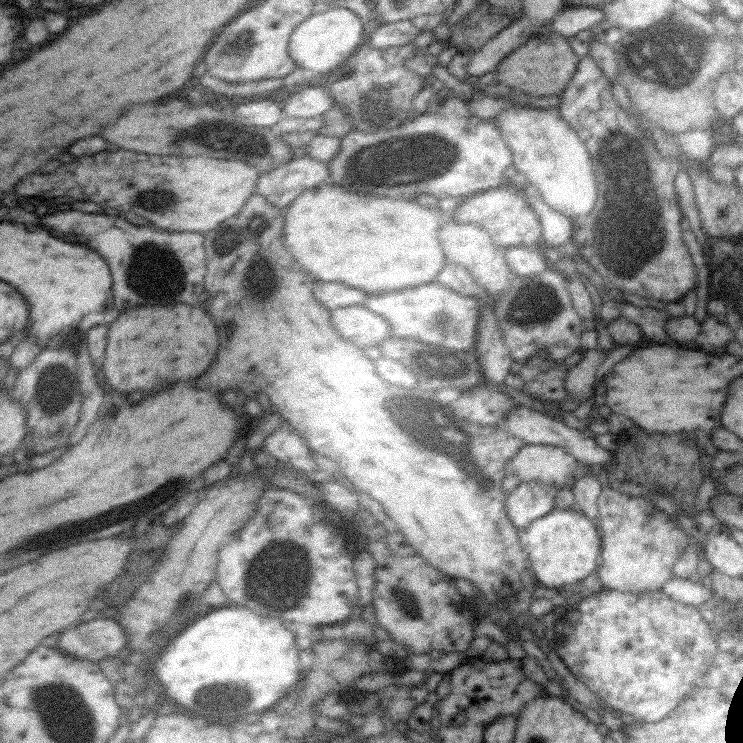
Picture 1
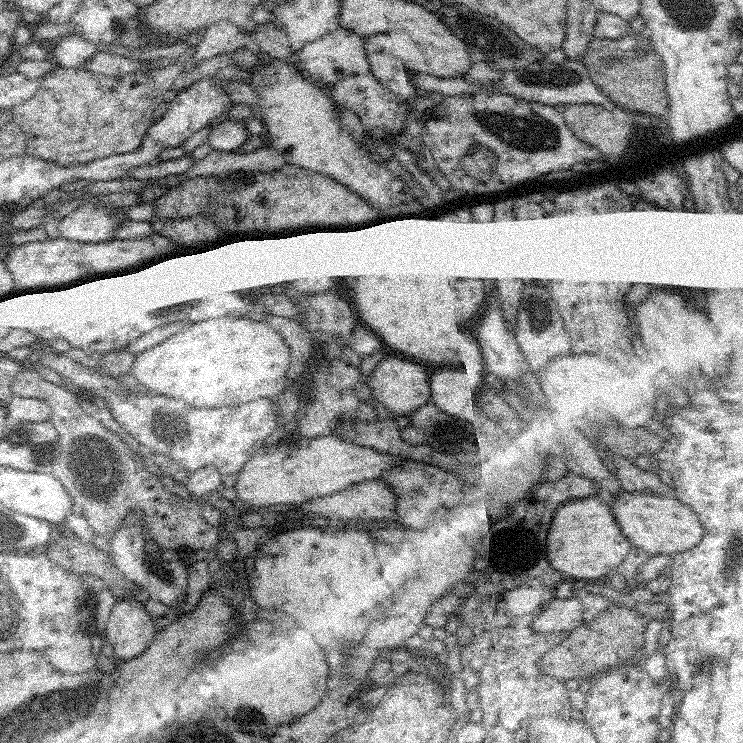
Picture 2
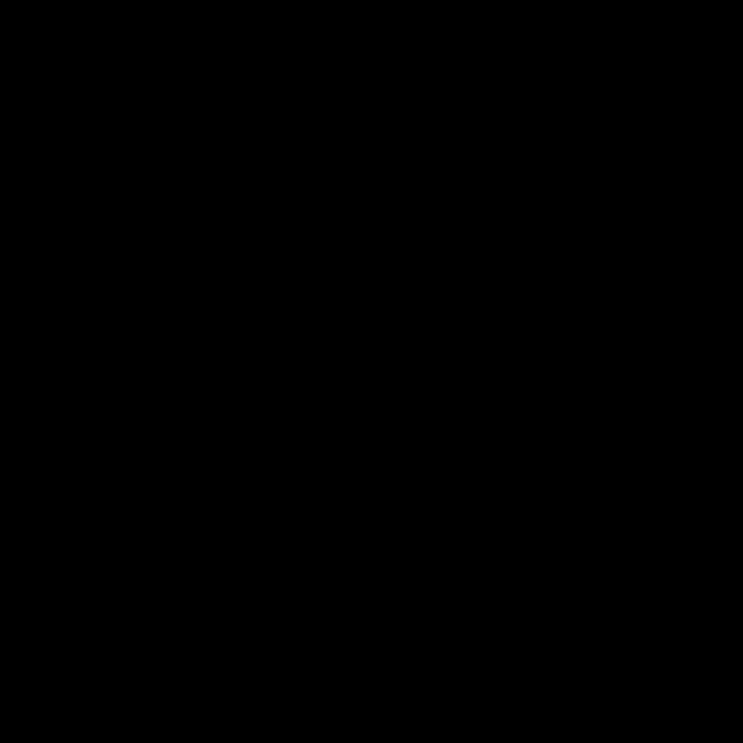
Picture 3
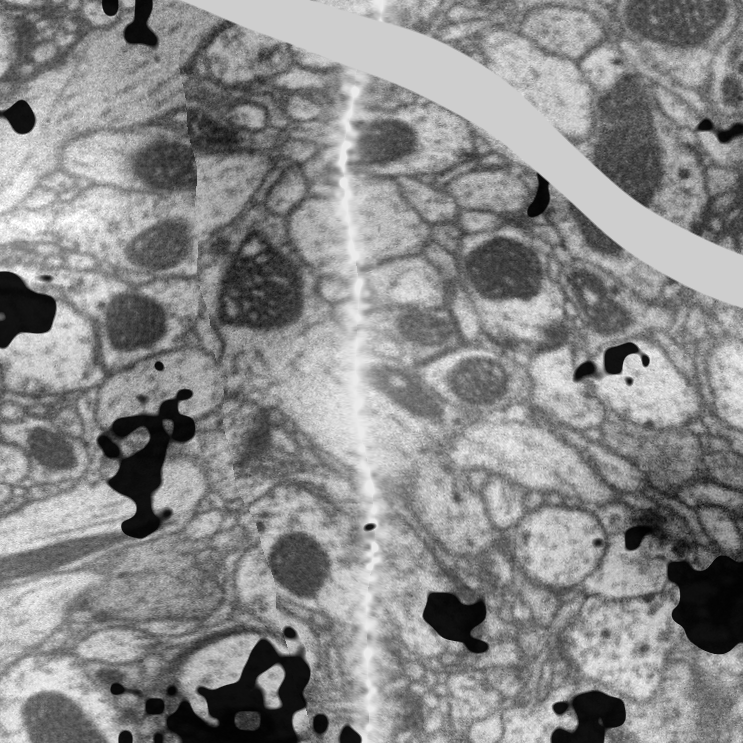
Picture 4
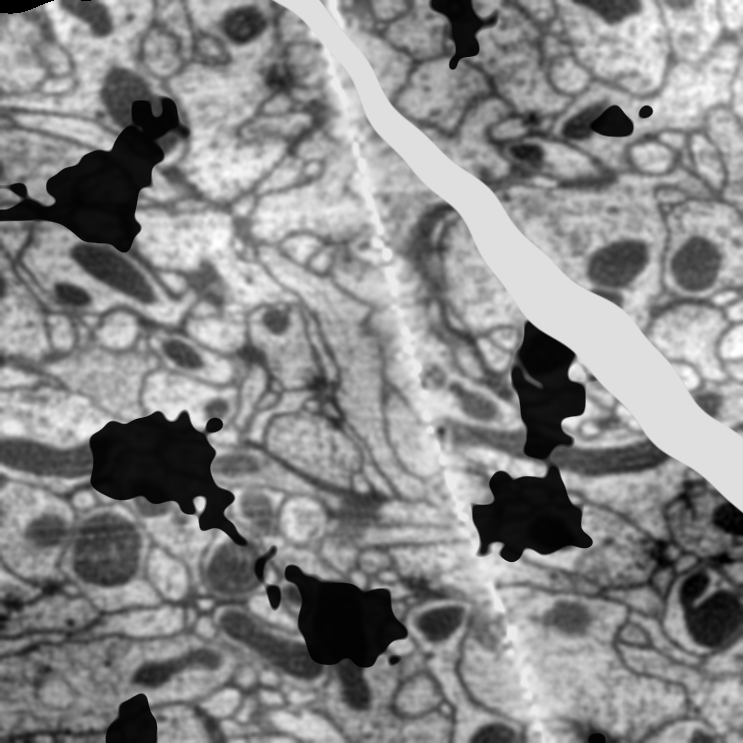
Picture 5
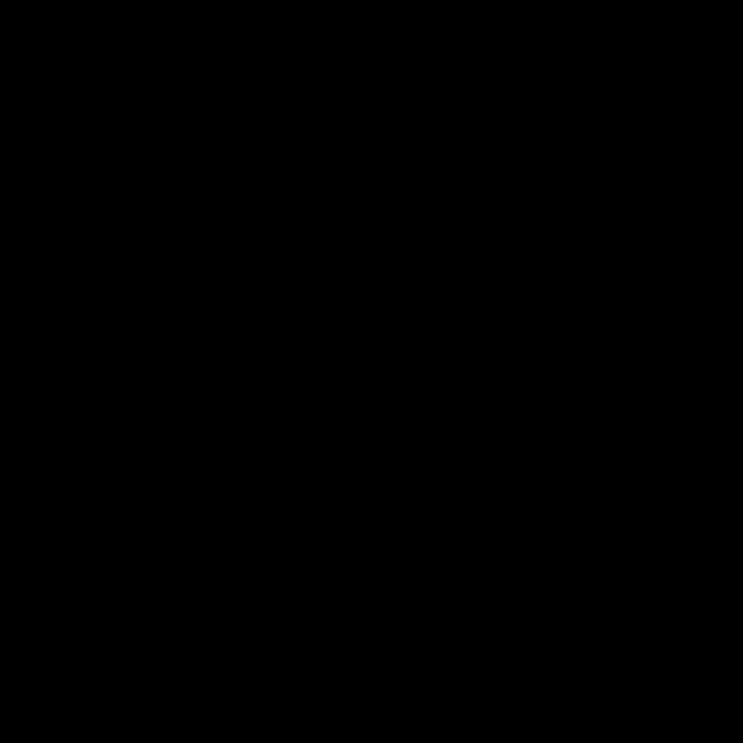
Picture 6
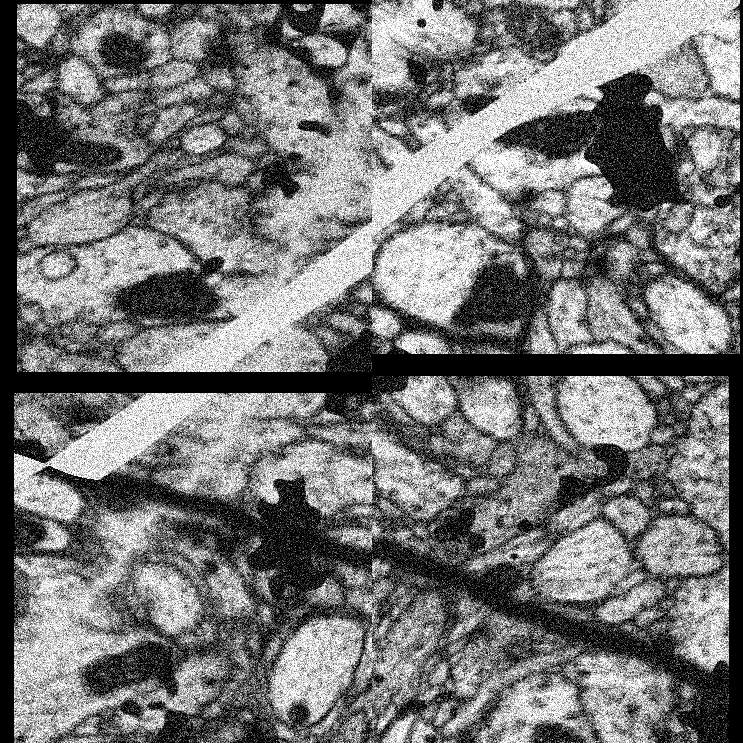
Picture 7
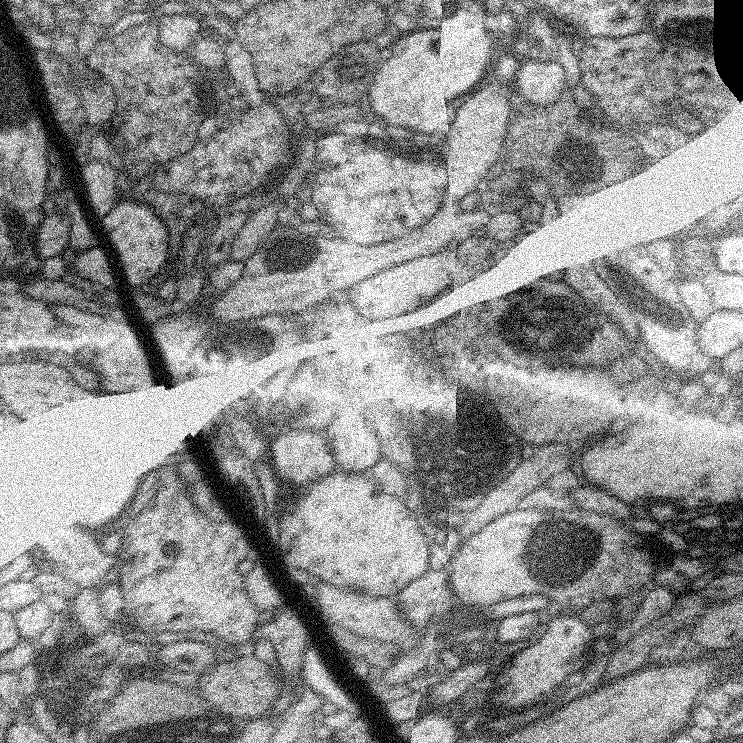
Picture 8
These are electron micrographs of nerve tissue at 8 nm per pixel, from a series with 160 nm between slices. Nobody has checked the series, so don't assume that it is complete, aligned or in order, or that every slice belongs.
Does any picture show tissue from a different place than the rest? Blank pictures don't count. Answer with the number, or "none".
5

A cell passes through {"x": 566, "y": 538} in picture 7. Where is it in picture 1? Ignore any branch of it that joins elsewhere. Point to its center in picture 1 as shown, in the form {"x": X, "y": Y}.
{"x": 565, "y": 547}

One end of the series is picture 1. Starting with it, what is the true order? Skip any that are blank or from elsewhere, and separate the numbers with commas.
1, 4, 8, 2, 7

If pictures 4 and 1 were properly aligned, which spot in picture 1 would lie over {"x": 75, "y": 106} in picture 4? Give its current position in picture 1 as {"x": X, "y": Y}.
{"x": 73, "y": 89}

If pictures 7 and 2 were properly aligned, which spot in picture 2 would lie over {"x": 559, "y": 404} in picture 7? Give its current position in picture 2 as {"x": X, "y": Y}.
{"x": 530, "y": 379}

